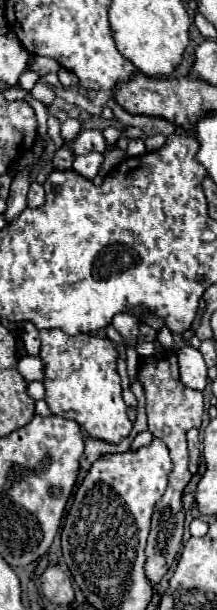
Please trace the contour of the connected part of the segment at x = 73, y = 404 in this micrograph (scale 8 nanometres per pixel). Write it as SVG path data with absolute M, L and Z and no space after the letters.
M60 329L40 331L42 349L40 359L44 361L44 387L46 403L54 415L78 421L88 437L106 443L120 443L132 431L132 423L126 415L126 403L122 401L120 377L116 371L118 353L108 337L100 335L66 335Z

